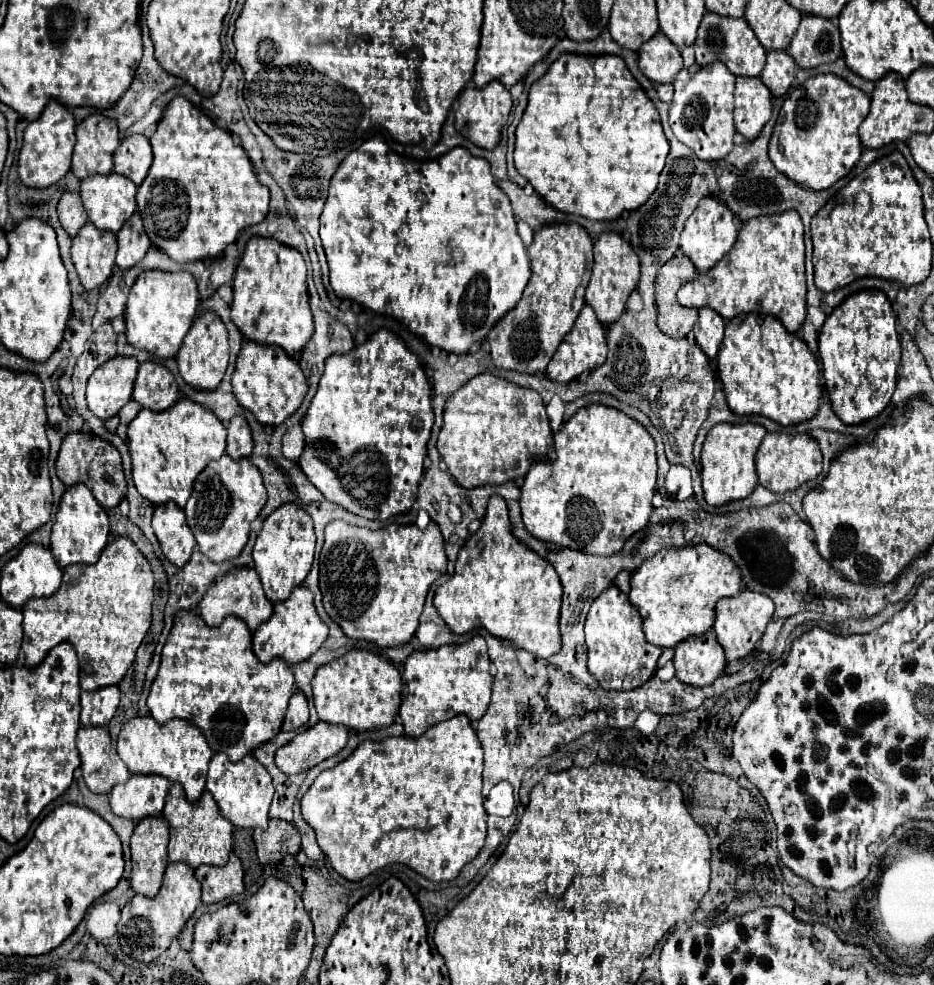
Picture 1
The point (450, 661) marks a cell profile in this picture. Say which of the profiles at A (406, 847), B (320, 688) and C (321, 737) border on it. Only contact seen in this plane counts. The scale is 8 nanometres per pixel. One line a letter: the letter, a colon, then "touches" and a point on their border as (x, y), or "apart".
A: touches (440, 722)
B: touches (401, 696)
C: apart

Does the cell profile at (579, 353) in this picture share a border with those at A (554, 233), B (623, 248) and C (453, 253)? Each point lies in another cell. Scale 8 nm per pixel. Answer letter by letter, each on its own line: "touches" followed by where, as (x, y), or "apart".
A: touches (563, 339)
B: touches (595, 315)
C: apart

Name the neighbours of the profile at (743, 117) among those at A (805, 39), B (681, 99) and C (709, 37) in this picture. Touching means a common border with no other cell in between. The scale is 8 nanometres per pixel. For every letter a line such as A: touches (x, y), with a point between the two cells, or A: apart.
A: apart
B: touches (734, 106)
C: touches (747, 76)

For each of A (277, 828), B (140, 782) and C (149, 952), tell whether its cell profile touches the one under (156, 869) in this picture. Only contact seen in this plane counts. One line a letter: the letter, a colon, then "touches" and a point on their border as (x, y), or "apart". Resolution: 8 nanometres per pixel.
A: apart
B: touches (148, 816)
C: touches (159, 887)

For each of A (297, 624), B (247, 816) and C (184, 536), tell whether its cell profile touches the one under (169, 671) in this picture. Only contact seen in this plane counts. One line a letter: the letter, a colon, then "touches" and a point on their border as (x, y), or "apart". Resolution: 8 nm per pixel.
A: touches (270, 660)
B: touches (229, 757)
C: apart

